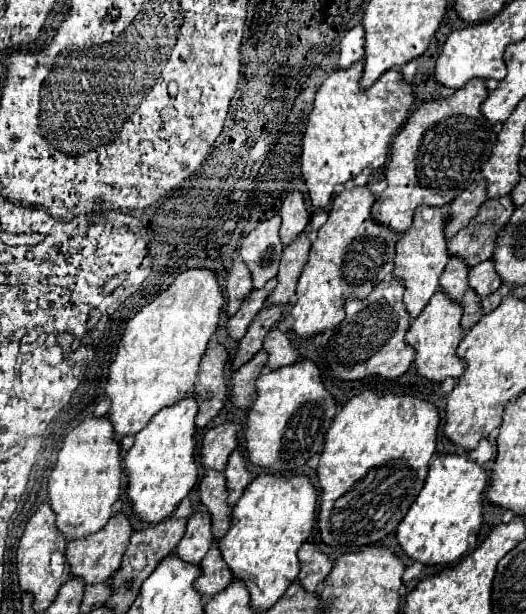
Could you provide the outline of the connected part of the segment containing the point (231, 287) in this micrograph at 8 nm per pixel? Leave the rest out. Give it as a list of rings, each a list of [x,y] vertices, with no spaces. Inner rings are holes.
[[[235,262],[227,274],[227,282],[225,282],[225,290],[227,290],[227,314],[233,316],[241,302],[247,298],[247,294],[253,290],[253,280],[251,280],[251,272],[245,266],[245,262]]]

